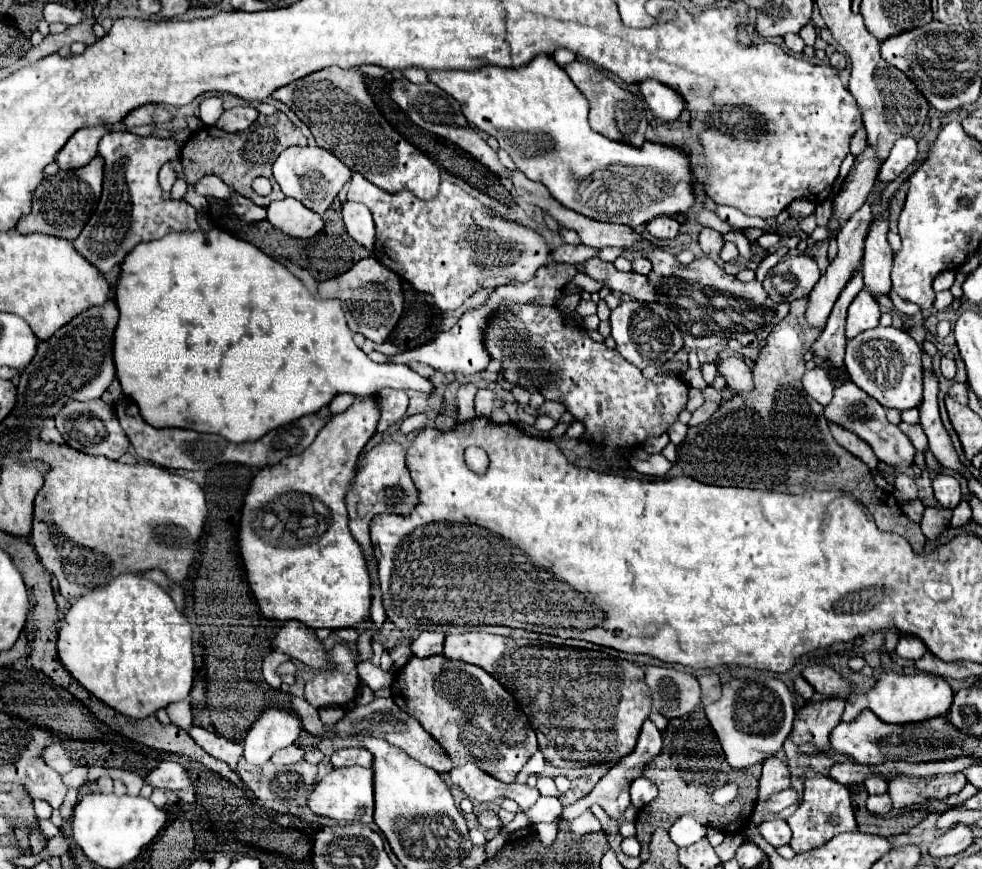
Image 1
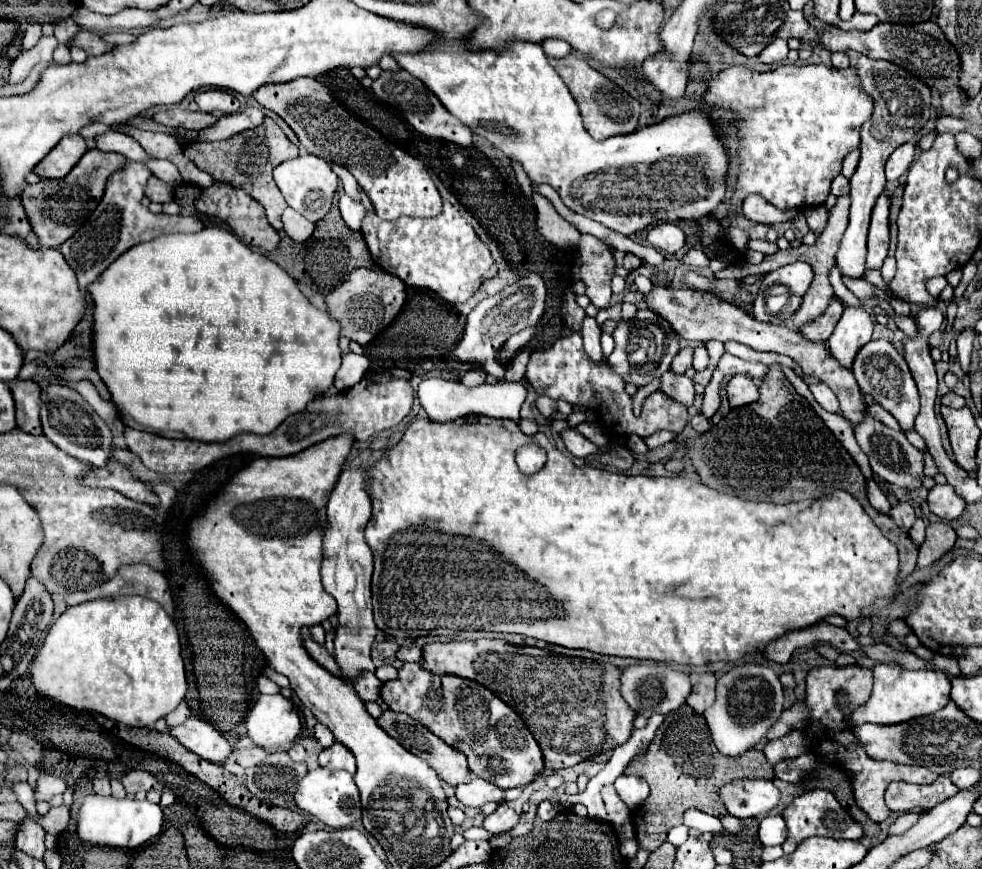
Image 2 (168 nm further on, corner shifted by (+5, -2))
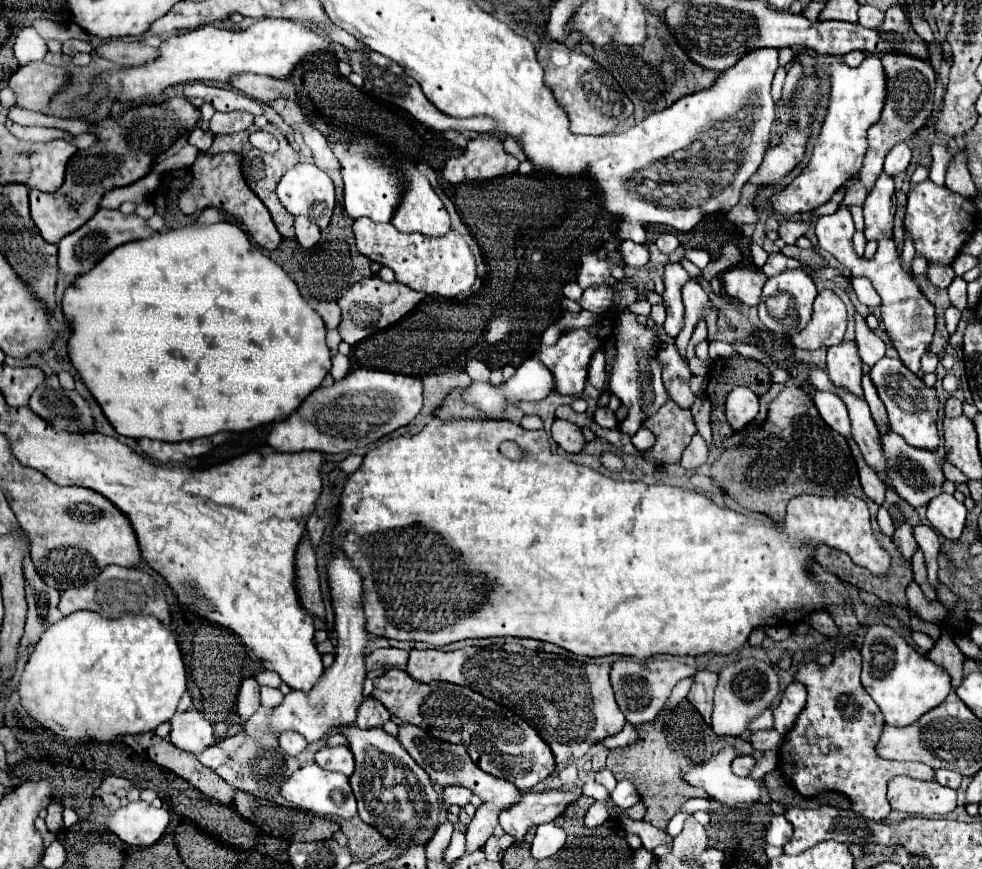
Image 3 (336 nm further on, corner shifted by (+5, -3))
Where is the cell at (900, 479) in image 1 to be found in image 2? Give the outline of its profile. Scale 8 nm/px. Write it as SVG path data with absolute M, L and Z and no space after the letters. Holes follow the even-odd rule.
M899 502L899 504L891 510L889 516L893 518L893 522L895 522L905 534L909 534L909 530L913 528L913 524L915 524L915 520L917 520L917 516L915 516L915 512L913 512L913 506L911 506L911 504L905 504L905 502Z

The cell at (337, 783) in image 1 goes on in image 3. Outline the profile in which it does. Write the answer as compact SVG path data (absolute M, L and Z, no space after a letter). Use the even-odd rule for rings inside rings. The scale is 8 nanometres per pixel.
M305 765L299 771L295 771L283 785L281 785L281 795L291 801L295 807L317 813L319 817L327 819L351 819L357 815L357 803L355 795L349 785L349 777L341 773L331 773L321 769L319 765Z

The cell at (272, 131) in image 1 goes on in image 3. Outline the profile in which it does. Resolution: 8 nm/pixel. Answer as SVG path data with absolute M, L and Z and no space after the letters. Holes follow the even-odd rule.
M267 123L267 125L265 125L265 131L273 133L273 135L277 137L277 141L279 141L279 151L275 151L275 153L271 153L271 155L269 155L269 153L263 153L263 151L259 151L259 149L255 149L255 147L249 143L251 129L245 129L245 131L233 133L233 135L215 135L213 145L211 145L209 151L205 151L205 155L217 155L217 153L225 153L225 151L231 151L231 153L239 155L239 157L241 157L241 171L243 171L243 177L245 177L247 185L251 187L251 191L255 191L255 193L259 195L259 199L263 201L263 205L269 209L269 213L271 213L271 217L273 217L273 221L275 221L275 225L277 225L277 231L279 231L285 239L293 239L293 237L295 237L295 233L293 233L293 215L281 205L281 201L279 201L279 197L277 197L277 193L275 193L275 185L277 185L277 181L281 179L281 175L283 175L285 171L289 171L293 165L299 163L299 153L289 145L289 141L281 135L281 131L279 131L275 125Z

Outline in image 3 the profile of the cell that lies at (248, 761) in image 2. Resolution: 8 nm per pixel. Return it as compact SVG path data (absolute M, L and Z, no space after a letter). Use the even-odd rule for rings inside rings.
M213 745L213 747L209 747L207 751L203 751L203 753L199 755L199 761L201 761L205 767L209 767L209 769L217 769L217 767L223 765L227 759L229 759L229 753L223 751L219 745Z

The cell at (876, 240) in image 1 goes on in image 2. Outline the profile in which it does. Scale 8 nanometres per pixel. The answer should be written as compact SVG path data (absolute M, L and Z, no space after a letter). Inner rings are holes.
M883 192L873 208L869 240L867 240L867 268L881 268L889 250L889 196Z

